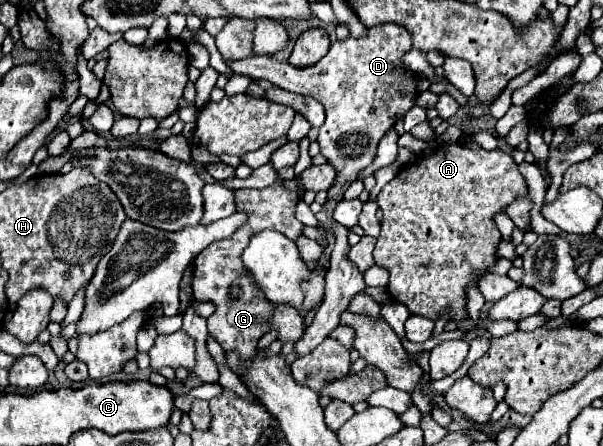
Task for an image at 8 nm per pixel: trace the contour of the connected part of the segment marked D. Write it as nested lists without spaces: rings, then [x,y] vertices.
[[[385,23],[369,27],[359,39],[347,37],[335,41],[329,53],[309,67],[293,67],[287,61],[273,57],[239,59],[227,63],[231,73],[247,75],[251,79],[267,79],[269,83],[317,99],[325,107],[325,123],[319,127],[321,153],[337,169],[337,183],[329,189],[329,199],[343,197],[349,183],[353,183],[361,169],[373,159],[379,141],[395,127],[395,123],[415,105],[417,75],[403,63],[403,55],[411,49],[411,35],[403,25]]]

